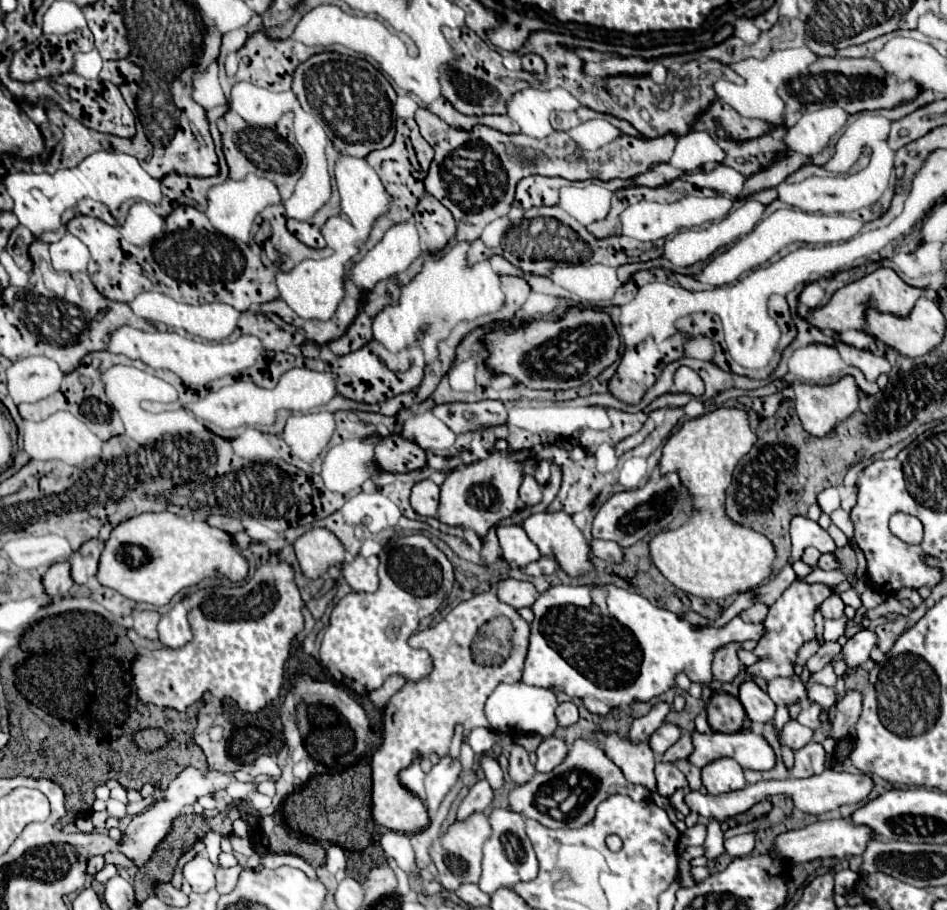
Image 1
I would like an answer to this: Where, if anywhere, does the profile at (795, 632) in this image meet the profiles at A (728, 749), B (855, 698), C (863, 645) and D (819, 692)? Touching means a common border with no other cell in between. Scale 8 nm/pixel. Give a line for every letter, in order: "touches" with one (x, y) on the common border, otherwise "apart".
A: apart
B: apart
C: apart
D: apart

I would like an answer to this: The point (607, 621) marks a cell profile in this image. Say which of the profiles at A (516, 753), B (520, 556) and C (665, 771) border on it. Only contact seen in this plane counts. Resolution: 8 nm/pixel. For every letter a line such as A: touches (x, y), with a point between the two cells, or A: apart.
A: apart
B: apart
C: apart

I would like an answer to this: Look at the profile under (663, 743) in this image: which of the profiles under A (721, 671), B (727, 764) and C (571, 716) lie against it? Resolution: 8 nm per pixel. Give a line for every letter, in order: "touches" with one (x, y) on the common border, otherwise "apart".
A: apart
B: apart
C: apart

